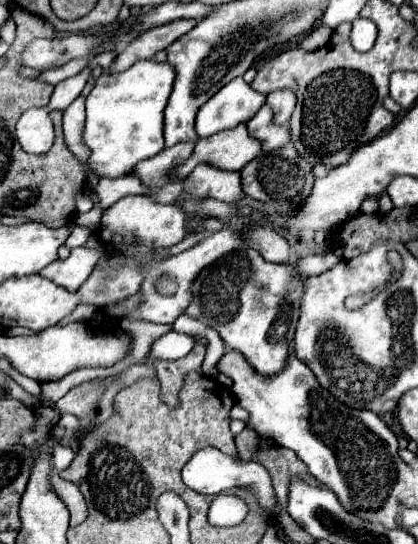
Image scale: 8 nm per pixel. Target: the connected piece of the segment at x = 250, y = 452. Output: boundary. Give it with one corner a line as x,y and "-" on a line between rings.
245,428
235,437
235,444
242,460
251,461
258,449
257,434
251,428

